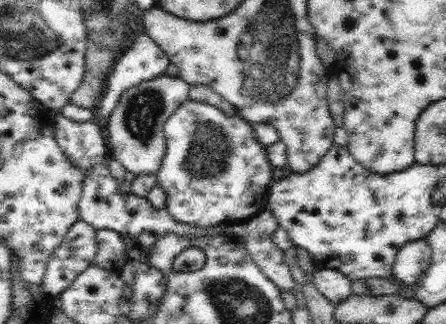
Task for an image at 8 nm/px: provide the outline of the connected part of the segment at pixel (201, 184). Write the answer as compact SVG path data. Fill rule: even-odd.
M188 100L178 106L163 127L165 154L157 175L157 184L166 193L166 209L174 220L207 229L213 225L238 225L264 212L273 182L273 166L265 147L257 140L253 126L240 116L228 116L204 102Z

